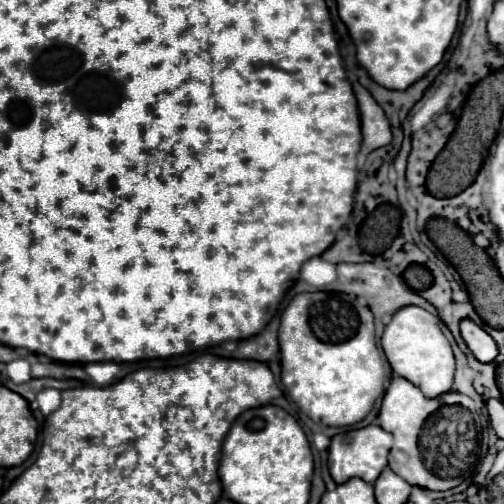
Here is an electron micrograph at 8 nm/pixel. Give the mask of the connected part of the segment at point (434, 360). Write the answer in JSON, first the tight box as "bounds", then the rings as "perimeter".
{"bounds":[381,305,455,399],"perimeter":[[[415,305],[401,307],[383,331],[381,347],[387,355],[387,361],[393,373],[417,385],[427,399],[433,399],[451,391],[453,373],[455,373],[455,357],[447,337],[439,329],[439,319],[435,315]]]}

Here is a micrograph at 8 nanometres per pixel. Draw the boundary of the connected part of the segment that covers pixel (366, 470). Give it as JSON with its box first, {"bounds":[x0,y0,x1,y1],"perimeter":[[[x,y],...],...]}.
{"bounds":[329,425,393,483],"perimeter":[[[367,425],[363,429],[335,435],[329,447],[329,471],[331,471],[333,481],[345,483],[353,477],[359,477],[367,483],[373,483],[379,477],[379,473],[385,469],[391,447],[393,447],[393,435],[383,431],[379,425]]]}

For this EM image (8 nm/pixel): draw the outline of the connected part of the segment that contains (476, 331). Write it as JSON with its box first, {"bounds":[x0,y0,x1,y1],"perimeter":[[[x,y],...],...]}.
{"bounds":[461,319,499,363],"perimeter":[[[469,319],[461,321],[461,337],[465,339],[467,347],[471,349],[471,353],[479,363],[493,363],[495,357],[499,355],[499,349],[493,337],[483,327],[479,327]]]}

